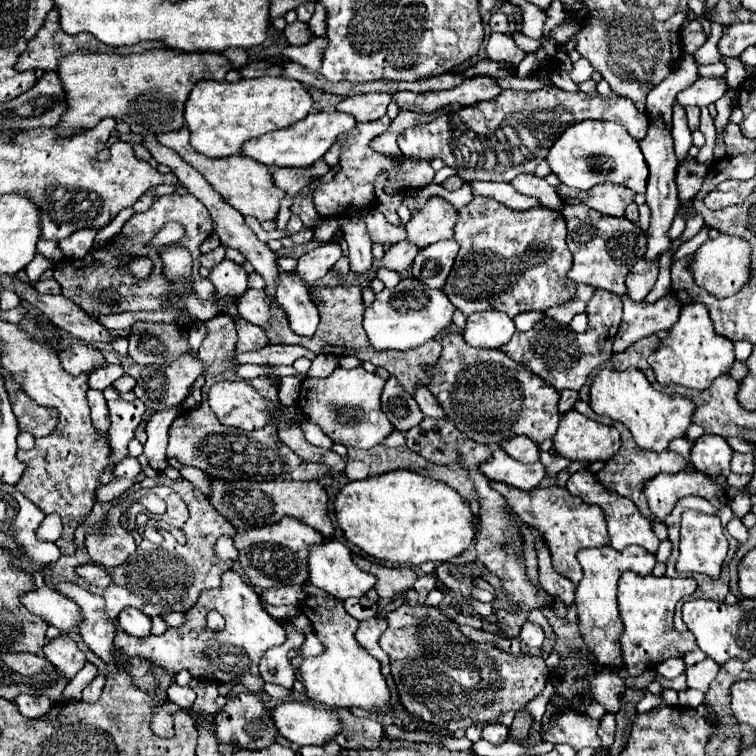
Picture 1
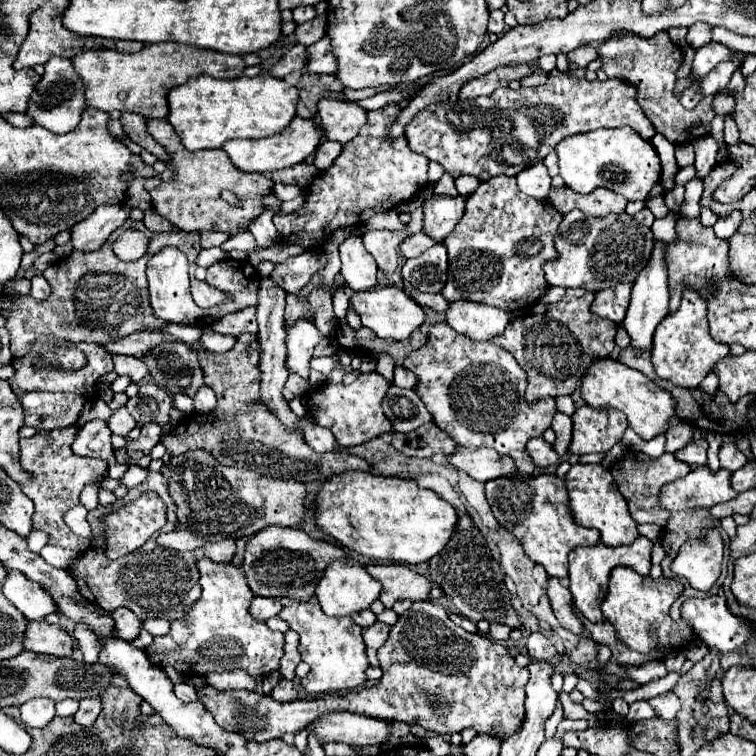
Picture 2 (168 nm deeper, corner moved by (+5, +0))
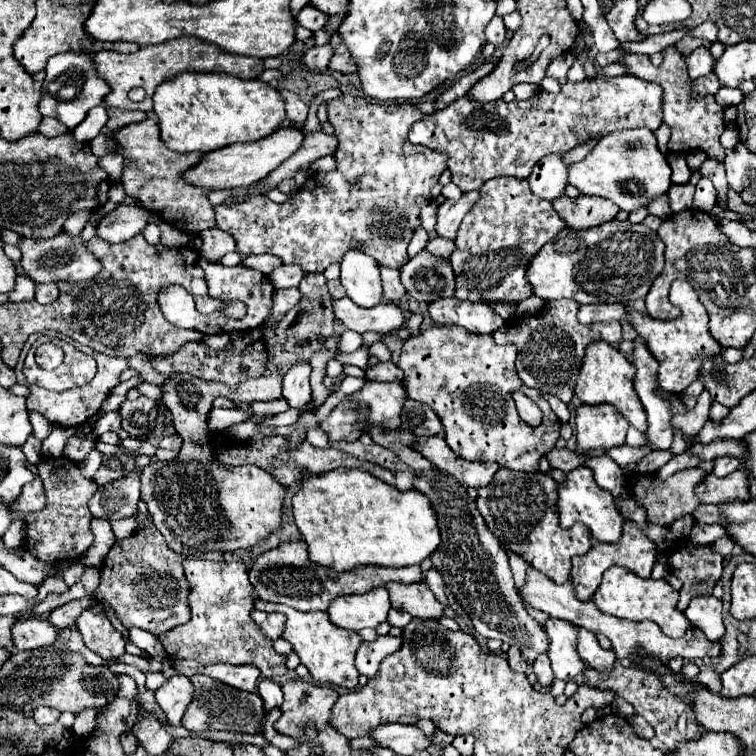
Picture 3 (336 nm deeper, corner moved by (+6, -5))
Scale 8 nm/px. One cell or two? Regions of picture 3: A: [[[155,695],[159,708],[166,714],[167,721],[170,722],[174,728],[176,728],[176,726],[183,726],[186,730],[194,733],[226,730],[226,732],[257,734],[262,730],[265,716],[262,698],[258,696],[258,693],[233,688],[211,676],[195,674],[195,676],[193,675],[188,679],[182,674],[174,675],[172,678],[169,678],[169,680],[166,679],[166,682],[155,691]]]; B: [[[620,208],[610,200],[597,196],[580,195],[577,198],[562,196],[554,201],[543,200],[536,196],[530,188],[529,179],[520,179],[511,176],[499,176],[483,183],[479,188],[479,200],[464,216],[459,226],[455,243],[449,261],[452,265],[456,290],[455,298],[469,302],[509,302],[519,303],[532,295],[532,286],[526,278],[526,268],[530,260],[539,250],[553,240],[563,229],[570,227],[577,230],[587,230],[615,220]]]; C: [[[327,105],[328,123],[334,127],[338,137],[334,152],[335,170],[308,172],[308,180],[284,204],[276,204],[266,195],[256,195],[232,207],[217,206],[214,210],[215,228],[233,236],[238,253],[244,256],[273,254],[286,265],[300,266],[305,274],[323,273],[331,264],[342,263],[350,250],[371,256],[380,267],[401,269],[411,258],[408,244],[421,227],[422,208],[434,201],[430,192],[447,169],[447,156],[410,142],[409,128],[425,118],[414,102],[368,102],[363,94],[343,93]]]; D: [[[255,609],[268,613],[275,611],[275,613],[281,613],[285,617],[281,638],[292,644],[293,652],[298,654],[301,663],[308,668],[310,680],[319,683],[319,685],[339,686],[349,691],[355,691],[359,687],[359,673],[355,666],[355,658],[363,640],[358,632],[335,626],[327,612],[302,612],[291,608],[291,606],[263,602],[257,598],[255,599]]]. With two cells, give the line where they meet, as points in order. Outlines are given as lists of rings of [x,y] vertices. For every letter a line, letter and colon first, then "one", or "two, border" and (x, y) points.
A: two, border (190, 679), (193, 692), (191, 700), (181, 715), (181, 725)
B: two, border (552, 201), (553, 209), (567, 226)
C: one
D: one

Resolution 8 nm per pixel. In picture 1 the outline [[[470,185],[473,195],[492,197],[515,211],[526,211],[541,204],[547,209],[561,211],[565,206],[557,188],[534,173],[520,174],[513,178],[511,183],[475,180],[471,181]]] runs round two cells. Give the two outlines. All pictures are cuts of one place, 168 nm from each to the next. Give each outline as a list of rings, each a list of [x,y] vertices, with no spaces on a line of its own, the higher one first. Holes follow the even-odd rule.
[[[524,173],[513,178],[512,187],[524,196],[537,199],[542,206],[547,209],[561,211],[565,206],[562,199],[560,199],[557,188],[552,187],[546,179],[542,179],[534,173]]]
[[[471,181],[472,193],[475,196],[492,197],[515,211],[526,211],[541,205],[537,199],[524,196],[512,187],[511,183]]]

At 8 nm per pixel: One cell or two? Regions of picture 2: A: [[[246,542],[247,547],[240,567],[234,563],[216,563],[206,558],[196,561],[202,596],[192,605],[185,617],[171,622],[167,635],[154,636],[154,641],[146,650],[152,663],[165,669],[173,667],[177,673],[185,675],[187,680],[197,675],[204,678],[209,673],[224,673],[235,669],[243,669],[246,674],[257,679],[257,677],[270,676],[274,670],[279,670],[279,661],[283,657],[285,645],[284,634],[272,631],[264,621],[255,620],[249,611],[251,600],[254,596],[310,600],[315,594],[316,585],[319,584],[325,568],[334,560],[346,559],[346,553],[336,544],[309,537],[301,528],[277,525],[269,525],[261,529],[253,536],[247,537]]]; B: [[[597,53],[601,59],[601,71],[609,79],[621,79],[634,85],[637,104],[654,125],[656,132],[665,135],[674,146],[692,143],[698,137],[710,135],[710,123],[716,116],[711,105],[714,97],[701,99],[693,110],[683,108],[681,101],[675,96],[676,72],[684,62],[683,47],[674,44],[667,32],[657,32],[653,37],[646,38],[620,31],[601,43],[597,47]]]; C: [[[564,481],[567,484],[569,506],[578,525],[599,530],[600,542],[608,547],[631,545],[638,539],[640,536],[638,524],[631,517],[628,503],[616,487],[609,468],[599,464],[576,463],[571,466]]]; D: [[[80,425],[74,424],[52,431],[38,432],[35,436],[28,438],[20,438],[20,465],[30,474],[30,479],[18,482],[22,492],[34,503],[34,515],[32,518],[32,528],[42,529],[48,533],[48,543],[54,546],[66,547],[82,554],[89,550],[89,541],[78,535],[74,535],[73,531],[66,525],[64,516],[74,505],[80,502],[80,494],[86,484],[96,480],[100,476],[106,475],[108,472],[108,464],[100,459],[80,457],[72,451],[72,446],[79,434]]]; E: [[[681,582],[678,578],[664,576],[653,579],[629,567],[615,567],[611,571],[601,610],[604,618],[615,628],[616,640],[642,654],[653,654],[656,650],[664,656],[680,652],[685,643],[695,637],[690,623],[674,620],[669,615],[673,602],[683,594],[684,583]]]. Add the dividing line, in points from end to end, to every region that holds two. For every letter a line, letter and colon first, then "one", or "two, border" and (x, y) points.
A: two, border (239, 567), (248, 587), (254, 595)
B: one
C: one
D: one
E: one

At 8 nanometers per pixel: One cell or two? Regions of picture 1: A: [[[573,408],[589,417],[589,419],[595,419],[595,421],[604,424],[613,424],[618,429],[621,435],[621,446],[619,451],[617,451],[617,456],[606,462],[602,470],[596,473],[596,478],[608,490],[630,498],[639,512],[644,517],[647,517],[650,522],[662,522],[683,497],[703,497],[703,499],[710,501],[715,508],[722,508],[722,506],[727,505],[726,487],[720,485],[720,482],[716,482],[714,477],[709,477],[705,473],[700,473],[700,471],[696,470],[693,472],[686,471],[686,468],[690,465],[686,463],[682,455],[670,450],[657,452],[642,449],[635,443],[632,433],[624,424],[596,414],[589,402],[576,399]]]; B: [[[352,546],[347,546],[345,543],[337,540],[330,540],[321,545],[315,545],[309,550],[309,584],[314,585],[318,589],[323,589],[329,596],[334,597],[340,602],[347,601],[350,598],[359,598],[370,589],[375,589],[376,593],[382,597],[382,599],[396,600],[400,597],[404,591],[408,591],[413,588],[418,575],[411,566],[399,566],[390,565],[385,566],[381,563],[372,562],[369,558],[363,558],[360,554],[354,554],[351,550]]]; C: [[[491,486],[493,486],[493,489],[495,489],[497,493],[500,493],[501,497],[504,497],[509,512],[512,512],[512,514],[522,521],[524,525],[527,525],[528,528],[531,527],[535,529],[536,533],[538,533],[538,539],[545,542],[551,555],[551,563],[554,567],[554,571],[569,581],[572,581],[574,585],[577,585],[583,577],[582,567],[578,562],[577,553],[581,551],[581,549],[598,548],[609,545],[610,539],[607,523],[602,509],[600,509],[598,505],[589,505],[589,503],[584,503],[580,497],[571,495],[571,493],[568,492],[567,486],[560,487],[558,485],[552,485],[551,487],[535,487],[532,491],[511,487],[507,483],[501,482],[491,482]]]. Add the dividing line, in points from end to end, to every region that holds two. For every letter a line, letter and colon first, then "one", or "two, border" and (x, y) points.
A: two, border (685, 470), (675, 473), (661, 473), (654, 476), (642, 487), (649, 511), (656, 520)
B: two, border (353, 553), (352, 559), (376, 579), (375, 588)
C: one

